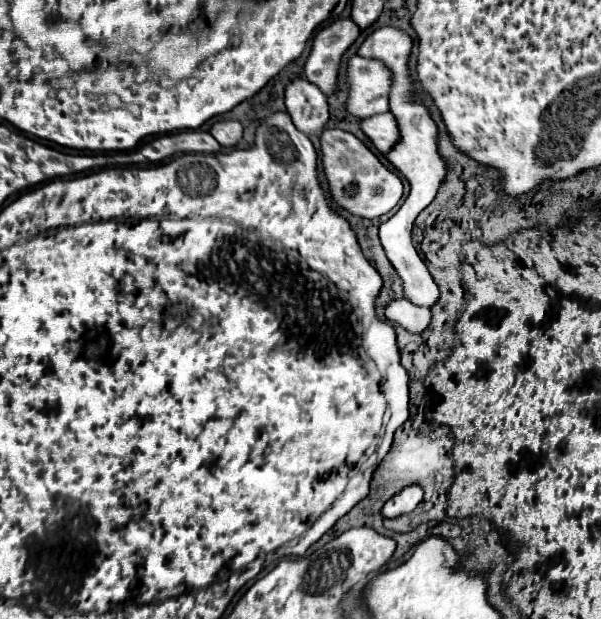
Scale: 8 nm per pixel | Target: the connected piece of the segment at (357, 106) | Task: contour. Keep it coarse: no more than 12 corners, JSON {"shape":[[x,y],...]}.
{"shape":[[361,56],[347,62],[345,110],[369,118],[389,110],[391,72]]}

